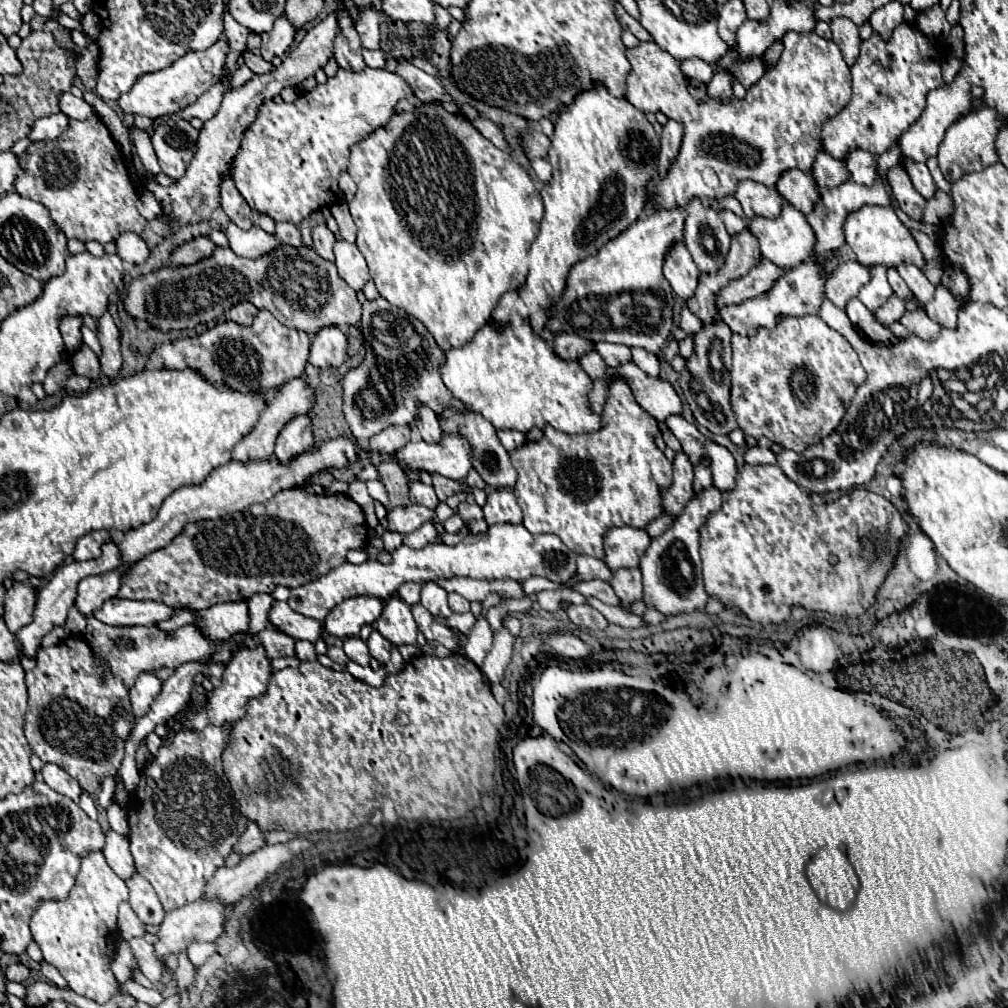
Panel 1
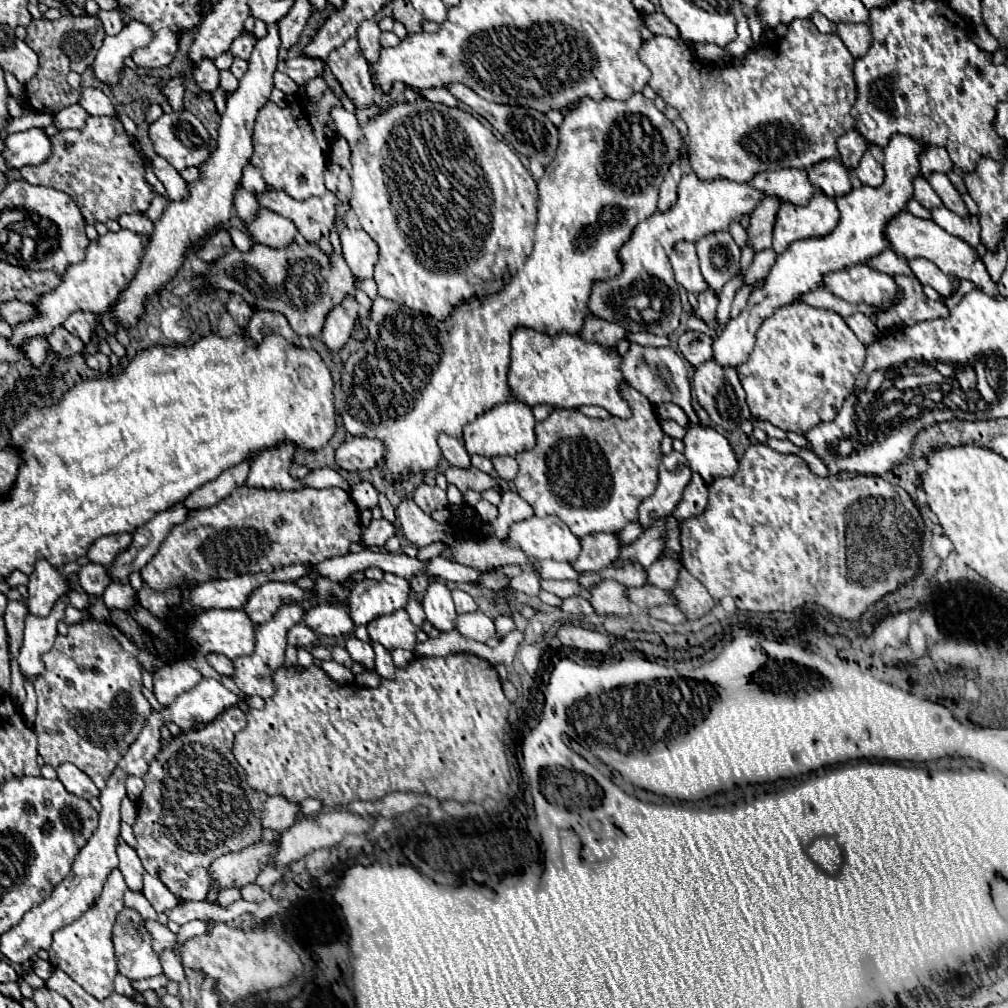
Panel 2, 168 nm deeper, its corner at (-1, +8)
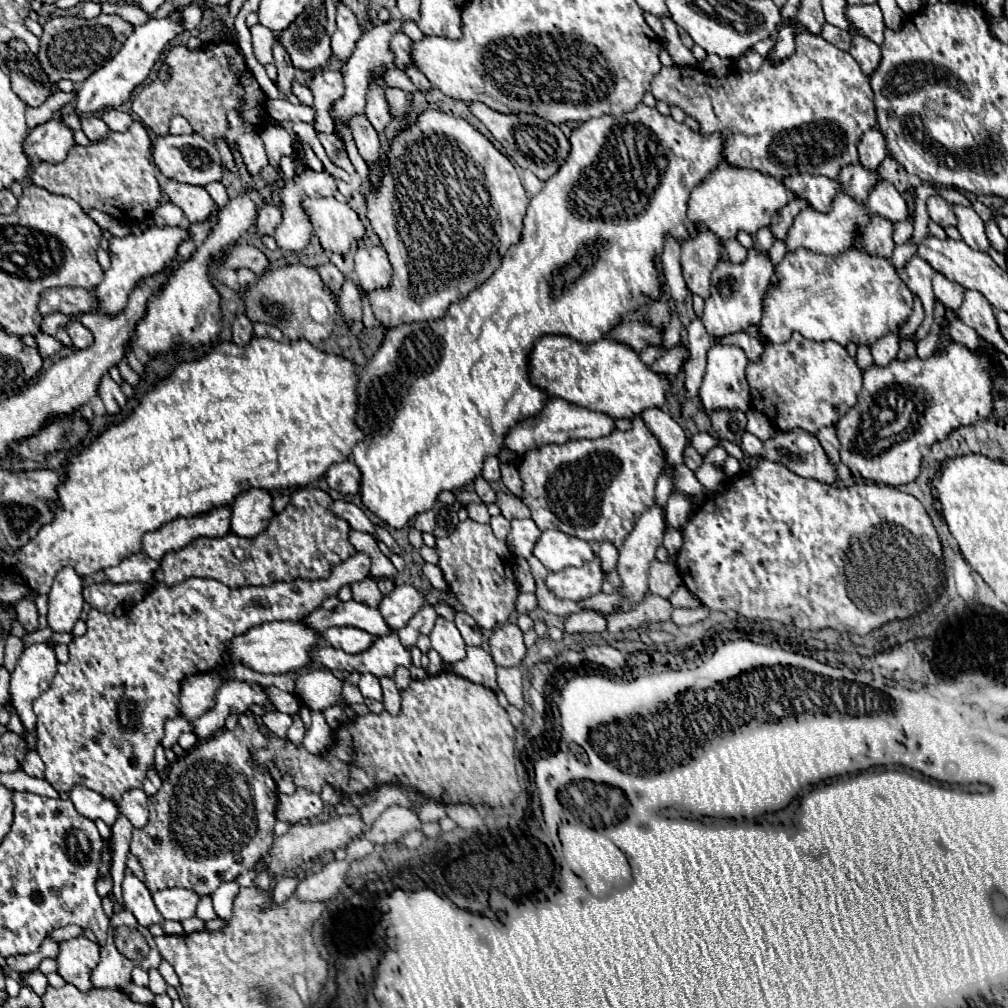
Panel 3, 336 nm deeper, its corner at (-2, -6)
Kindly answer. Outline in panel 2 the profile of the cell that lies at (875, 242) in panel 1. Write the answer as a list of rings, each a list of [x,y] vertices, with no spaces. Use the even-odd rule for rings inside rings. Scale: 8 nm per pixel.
[[[903,212],[903,214],[897,214],[885,228],[885,234],[891,242],[891,248],[907,258],[907,260],[913,260],[913,258],[927,258],[931,262],[935,262],[945,274],[953,276],[953,278],[959,278],[959,280],[971,280],[979,290],[983,290],[985,294],[993,296],[993,298],[1001,298],[999,296],[999,290],[997,290],[997,282],[993,282],[993,278],[989,276],[983,260],[979,258],[977,250],[961,240],[959,236],[953,236],[949,232],[945,232],[941,226],[937,226],[933,220],[923,220],[923,218],[917,218],[909,212]]]

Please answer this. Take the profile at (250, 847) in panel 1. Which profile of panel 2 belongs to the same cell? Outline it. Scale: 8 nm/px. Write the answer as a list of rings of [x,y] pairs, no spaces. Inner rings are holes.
[[[269,796],[263,808],[263,826],[275,832],[291,828],[299,816],[301,806],[297,802],[287,802],[287,798]]]

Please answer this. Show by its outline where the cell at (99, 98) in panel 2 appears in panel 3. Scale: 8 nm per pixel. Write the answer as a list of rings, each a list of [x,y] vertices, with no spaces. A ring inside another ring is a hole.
[[[108,108],[100,114],[100,120],[114,132],[126,132],[128,126],[132,124],[132,116],[126,114],[126,112],[120,112],[120,110],[114,110],[114,108]]]

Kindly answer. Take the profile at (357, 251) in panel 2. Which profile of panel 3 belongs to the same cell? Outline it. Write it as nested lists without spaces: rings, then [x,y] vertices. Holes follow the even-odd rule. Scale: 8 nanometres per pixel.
[[[360,246],[354,256],[354,274],[364,292],[386,288],[392,282],[392,266],[380,246]]]

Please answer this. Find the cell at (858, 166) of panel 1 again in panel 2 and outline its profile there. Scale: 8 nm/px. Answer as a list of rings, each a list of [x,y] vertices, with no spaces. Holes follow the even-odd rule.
[[[867,152],[857,168],[857,178],[865,184],[865,186],[881,186],[883,180],[885,180],[885,172],[883,172],[883,166],[873,158],[871,152]]]

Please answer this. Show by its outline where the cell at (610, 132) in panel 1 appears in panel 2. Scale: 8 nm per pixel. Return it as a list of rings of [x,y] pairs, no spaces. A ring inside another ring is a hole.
[[[641,92],[625,102],[593,102],[591,98],[583,98],[577,110],[571,110],[565,116],[559,134],[561,142],[557,158],[547,166],[543,178],[537,182],[539,204],[533,252],[523,266],[511,274],[511,280],[505,282],[501,290],[483,298],[473,296],[463,300],[443,322],[381,296],[373,300],[369,336],[363,342],[363,348],[353,352],[345,362],[339,414],[349,434],[383,442],[383,472],[385,480],[391,484],[405,480],[407,474],[425,474],[435,470],[443,458],[437,444],[439,434],[461,438],[467,422],[473,422],[475,416],[491,410],[495,404],[511,400],[507,370],[511,350],[509,338],[515,328],[527,326],[551,334],[577,334],[583,328],[583,320],[589,314],[587,302],[593,284],[615,278],[623,270],[623,264],[619,262],[621,246],[631,238],[633,228],[655,212],[659,186],[669,166],[679,158],[689,160],[685,138],[679,134],[675,124],[655,108],[653,100],[645,98]],[[609,142],[611,172],[605,172]]]

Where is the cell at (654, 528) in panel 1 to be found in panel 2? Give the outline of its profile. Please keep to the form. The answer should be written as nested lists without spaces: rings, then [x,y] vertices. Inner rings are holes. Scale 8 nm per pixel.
[[[637,522],[627,524],[627,526],[619,532],[619,544],[621,544],[621,546],[627,546],[627,544],[635,542],[635,540],[639,538],[639,534],[641,534],[641,532],[643,532],[643,528],[641,528]]]

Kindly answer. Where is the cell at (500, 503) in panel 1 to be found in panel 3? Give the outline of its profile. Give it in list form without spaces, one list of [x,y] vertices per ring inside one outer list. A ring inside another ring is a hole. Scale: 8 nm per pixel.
[[[524,518],[524,520],[510,520],[512,528],[506,536],[506,546],[514,556],[522,556],[528,558],[532,556],[532,548],[536,544],[536,536],[540,536],[538,526],[534,524],[532,518]]]

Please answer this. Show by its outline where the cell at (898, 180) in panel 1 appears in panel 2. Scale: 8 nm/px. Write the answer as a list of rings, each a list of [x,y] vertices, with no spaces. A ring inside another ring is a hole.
[[[917,176],[915,182],[913,182],[913,186],[915,186],[913,198],[915,198],[917,202],[921,202],[925,208],[933,210],[933,208],[937,208],[937,206],[943,206],[943,204],[941,204],[941,198],[939,198],[939,204],[937,204],[937,194],[935,194],[935,190],[929,186],[929,182],[927,182],[925,178]]]

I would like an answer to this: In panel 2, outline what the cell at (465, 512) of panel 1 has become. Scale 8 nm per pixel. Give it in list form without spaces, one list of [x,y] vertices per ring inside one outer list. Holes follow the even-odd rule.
[[[481,500],[475,508],[477,508],[477,512],[481,514],[481,518],[483,518],[483,520],[487,520],[487,522],[493,522],[493,520],[497,518],[497,514],[499,514],[499,512],[497,512],[497,508],[495,508],[493,504],[485,502],[485,500]]]

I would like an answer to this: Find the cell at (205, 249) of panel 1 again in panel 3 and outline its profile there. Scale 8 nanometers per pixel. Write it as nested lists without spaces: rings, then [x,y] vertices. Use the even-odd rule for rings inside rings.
[[[234,244],[226,252],[226,256],[220,262],[220,266],[232,268],[232,270],[250,268],[250,270],[254,270],[260,276],[268,268],[268,260],[266,260],[266,256],[258,248],[254,248],[250,244]]]

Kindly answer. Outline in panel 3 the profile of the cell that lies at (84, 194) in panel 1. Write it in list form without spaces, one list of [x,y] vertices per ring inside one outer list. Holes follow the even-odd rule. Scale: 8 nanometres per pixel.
[[[134,122],[126,132],[108,132],[106,138],[96,140],[90,146],[72,146],[68,152],[68,158],[62,164],[38,164],[30,178],[34,186],[40,186],[58,196],[70,196],[82,206],[86,214],[92,208],[96,208],[124,224],[136,224],[136,222],[146,220],[158,208],[162,200],[162,192],[154,176],[152,142],[146,128],[140,122]]]

